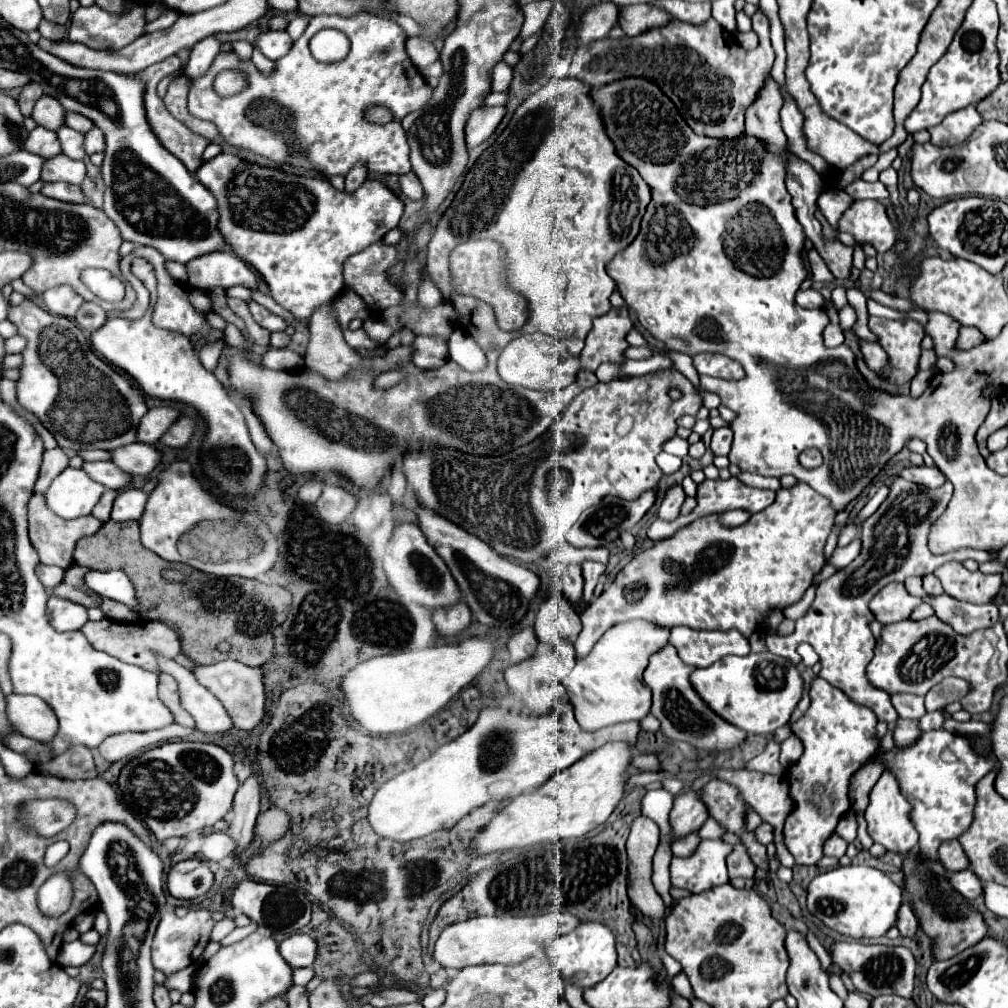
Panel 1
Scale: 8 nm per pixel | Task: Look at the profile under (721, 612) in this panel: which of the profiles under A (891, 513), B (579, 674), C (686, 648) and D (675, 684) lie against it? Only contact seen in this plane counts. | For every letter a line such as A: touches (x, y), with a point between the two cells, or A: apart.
A: touches (753, 632)
B: touches (623, 622)
C: touches (712, 629)
D: apart

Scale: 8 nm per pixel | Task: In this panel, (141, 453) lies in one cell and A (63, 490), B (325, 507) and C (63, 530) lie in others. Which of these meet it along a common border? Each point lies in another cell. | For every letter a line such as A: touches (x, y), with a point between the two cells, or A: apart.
A: apart
B: apart
C: apart

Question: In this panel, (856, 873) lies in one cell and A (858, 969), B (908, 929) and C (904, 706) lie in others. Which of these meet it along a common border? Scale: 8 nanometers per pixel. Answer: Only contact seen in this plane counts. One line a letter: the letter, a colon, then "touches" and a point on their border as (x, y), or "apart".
A: touches (858, 939)
B: touches (898, 911)
C: apart

